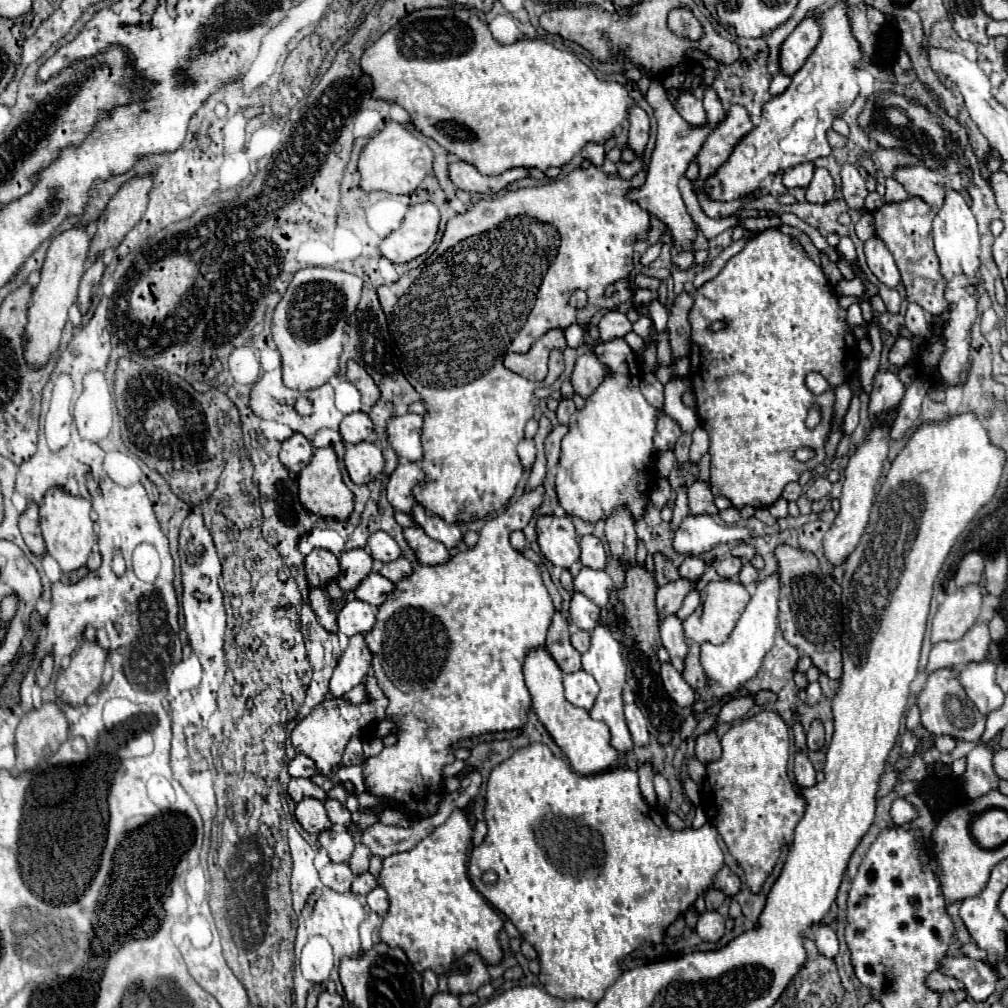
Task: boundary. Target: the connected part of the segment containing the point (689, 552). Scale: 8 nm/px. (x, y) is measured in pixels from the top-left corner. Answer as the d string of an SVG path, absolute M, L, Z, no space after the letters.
M688 516L680 524L680 528L674 534L674 550L684 556L700 556L708 550L712 550L718 544L728 542L740 542L750 538L748 528L740 526L722 526L712 520L712 516Z

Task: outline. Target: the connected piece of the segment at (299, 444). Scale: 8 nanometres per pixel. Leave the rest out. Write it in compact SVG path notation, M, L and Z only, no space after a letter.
M294 434L292 438L282 442L282 450L280 450L280 462L290 470L290 472L300 472L314 454L314 446L312 442L302 436L302 434Z

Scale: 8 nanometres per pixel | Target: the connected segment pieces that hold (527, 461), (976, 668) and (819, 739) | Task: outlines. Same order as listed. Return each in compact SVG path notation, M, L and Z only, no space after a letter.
M524 438L524 440L518 444L518 458L520 458L520 462L522 462L522 466L524 466L526 470L532 468L534 458L536 458L536 448L534 448L534 442L532 442L532 440Z
M990 646L990 658L980 664L968 664L960 672L960 684L964 686L968 698L976 704L980 714L988 716L1004 704L1004 692L994 680L996 666L1000 664L1000 648Z
M814 720L808 730L808 748L820 750L822 744L824 744L824 726L822 726L822 720Z

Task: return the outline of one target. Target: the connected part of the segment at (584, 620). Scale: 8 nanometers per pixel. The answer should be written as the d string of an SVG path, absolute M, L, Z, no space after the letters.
M574 592L570 602L570 618L582 630L592 630L600 618L600 608L580 592Z

